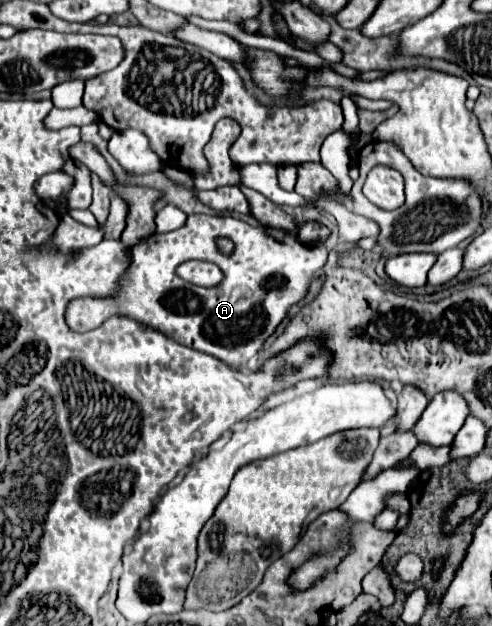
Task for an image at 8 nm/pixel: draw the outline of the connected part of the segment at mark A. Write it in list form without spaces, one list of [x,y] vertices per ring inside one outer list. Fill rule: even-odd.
[[[190,214],[186,224],[174,232],[154,234],[148,240],[138,242],[132,248],[132,264],[130,270],[120,280],[120,292],[114,298],[78,298],[72,300],[66,310],[66,322],[76,332],[86,332],[98,328],[112,314],[130,316],[146,326],[152,326],[176,342],[194,348],[198,352],[206,352],[230,366],[244,366],[250,358],[258,354],[264,340],[276,330],[276,326],[284,320],[286,312],[292,304],[300,302],[308,292],[310,278],[326,264],[328,250],[324,246],[310,248],[302,244],[294,234],[282,232],[270,226],[250,226],[232,216],[206,216],[206,214]],[[224,236],[234,242],[232,254],[222,254],[216,246],[216,240]],[[188,260],[212,262],[224,272],[224,280],[214,288],[194,286],[182,280],[176,274],[176,268]]]

